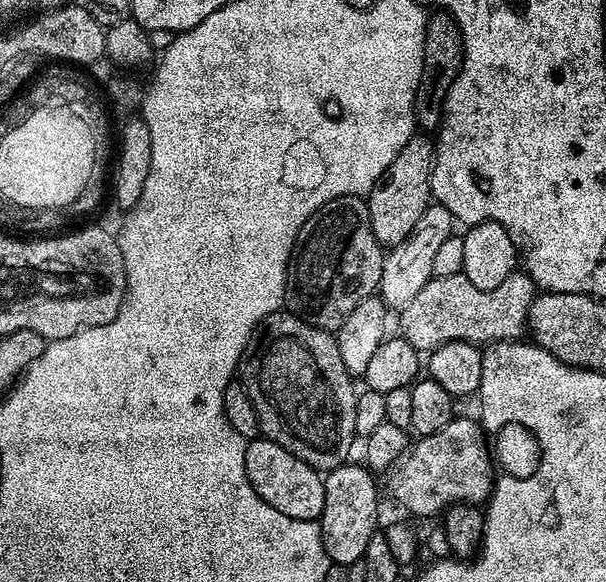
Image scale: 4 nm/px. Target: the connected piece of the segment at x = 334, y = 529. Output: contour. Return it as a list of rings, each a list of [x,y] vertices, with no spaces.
[[[343,464],[325,475],[324,512],[320,519],[324,548],[335,566],[350,566],[366,557],[366,549],[378,526],[378,486],[365,465]]]

